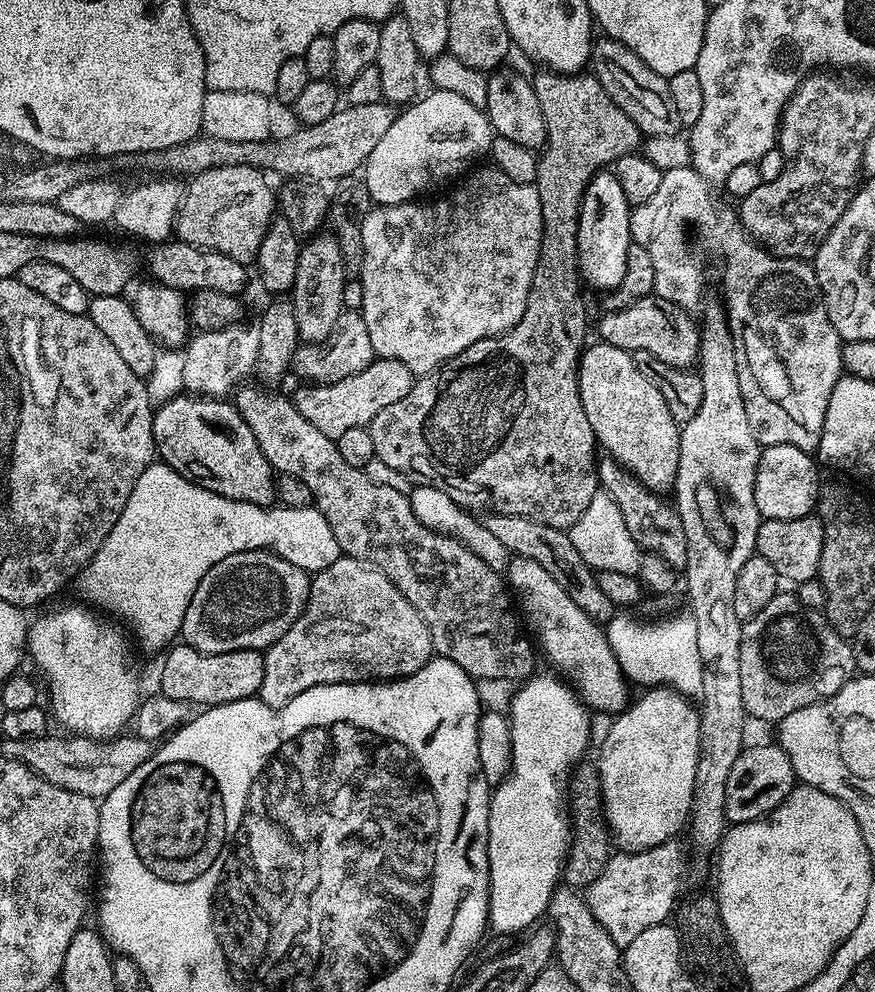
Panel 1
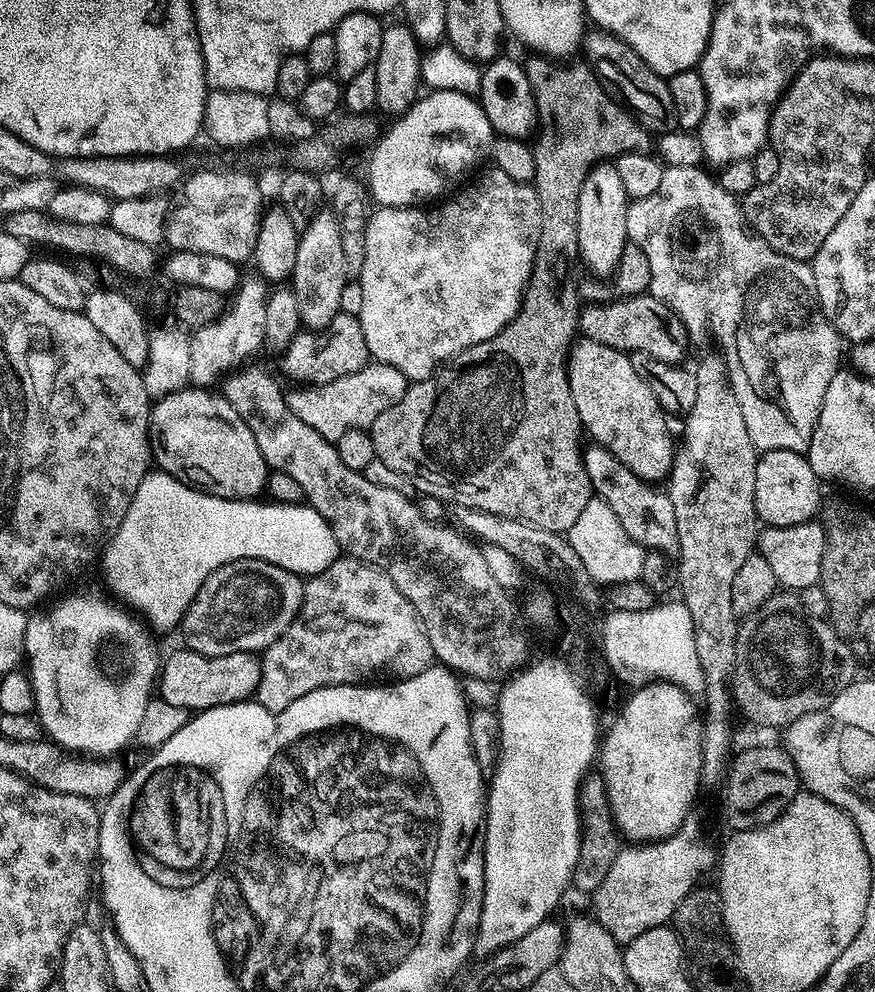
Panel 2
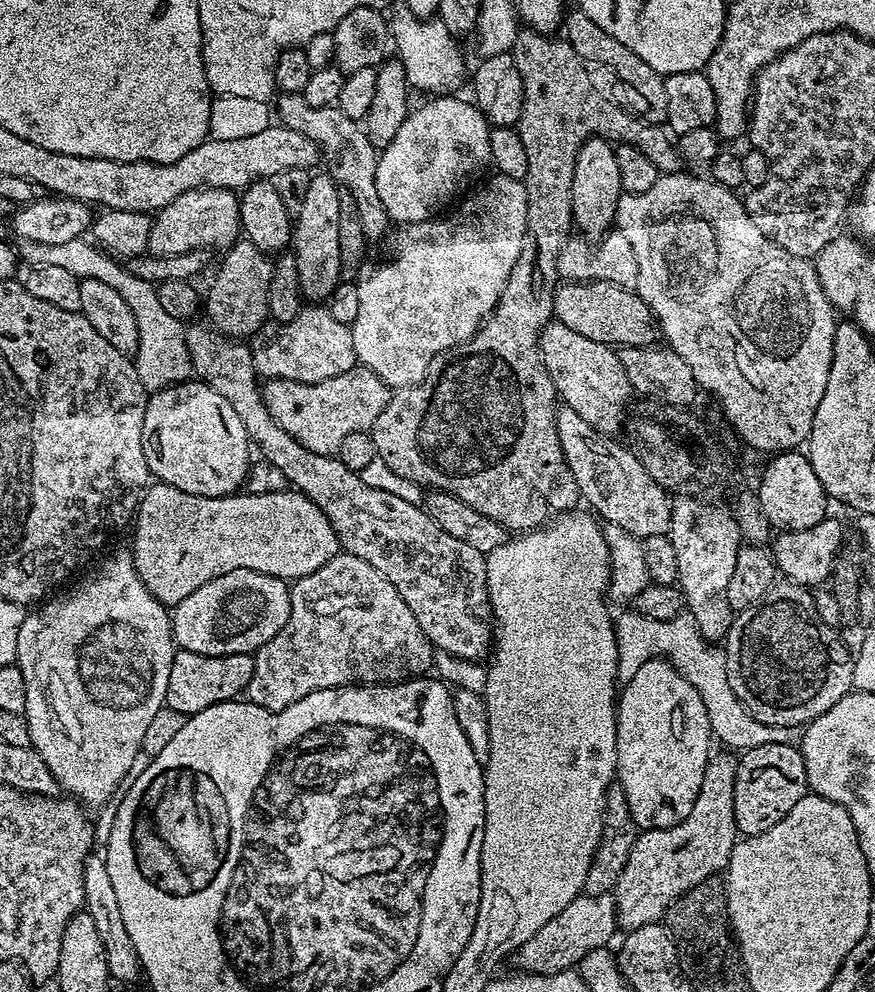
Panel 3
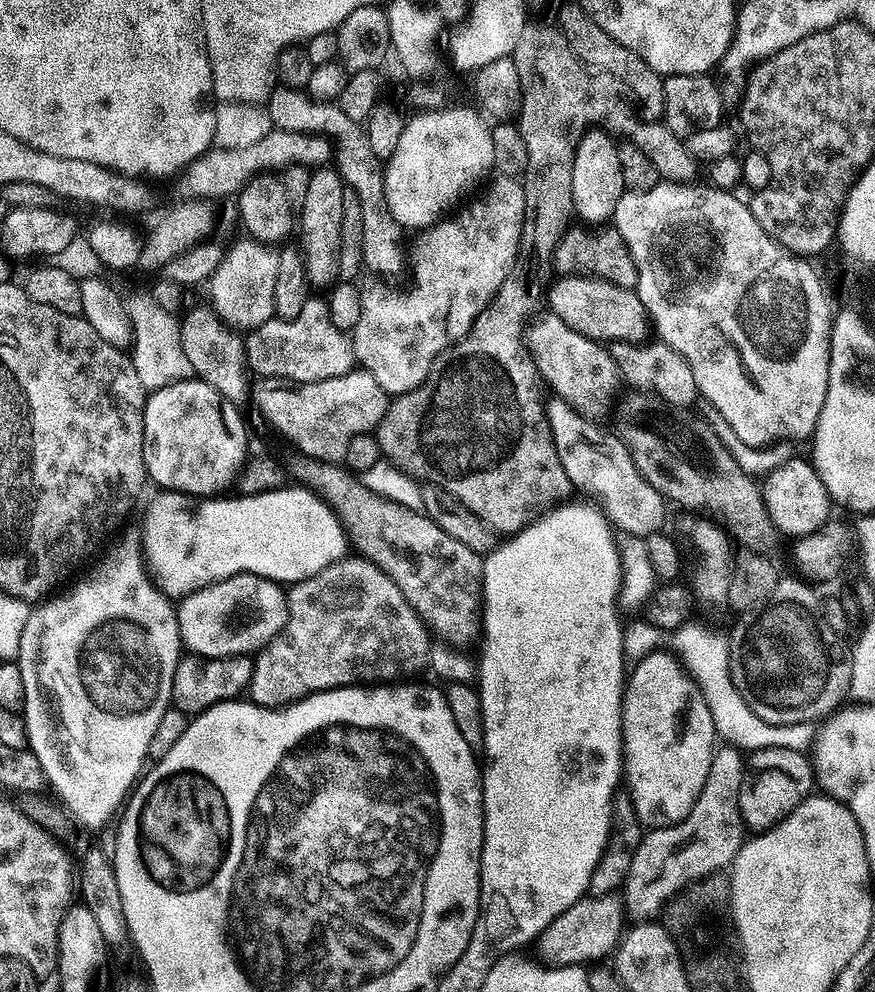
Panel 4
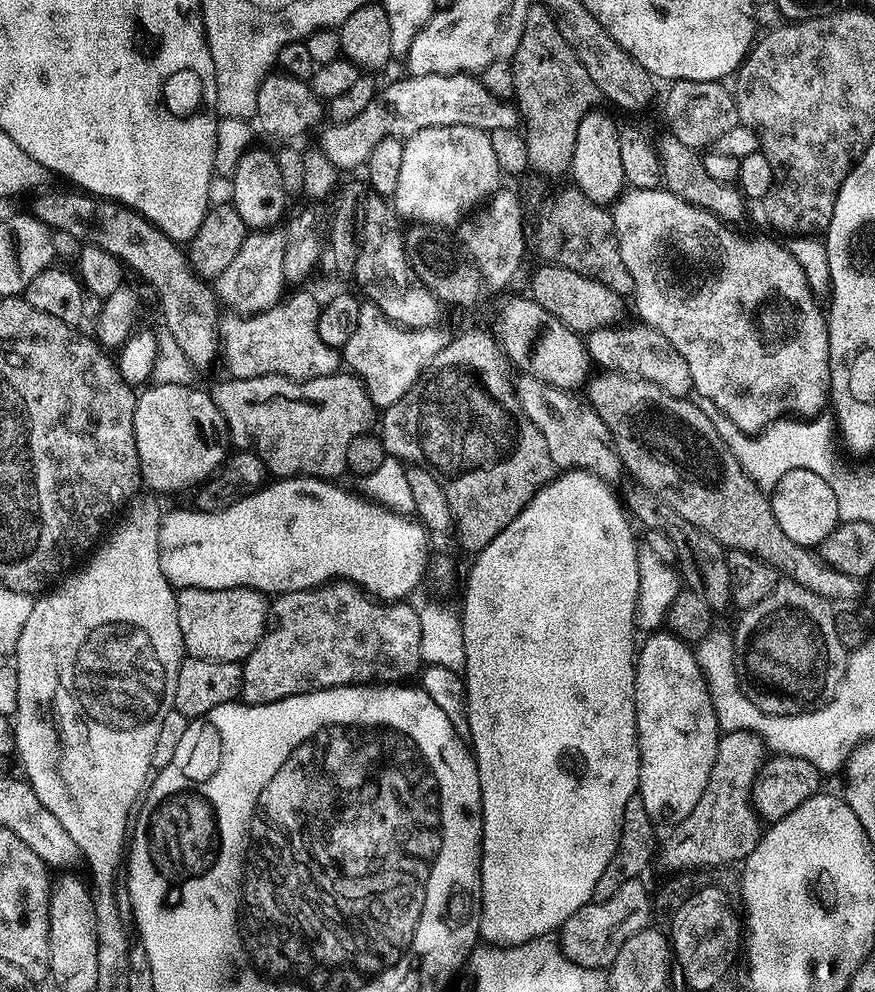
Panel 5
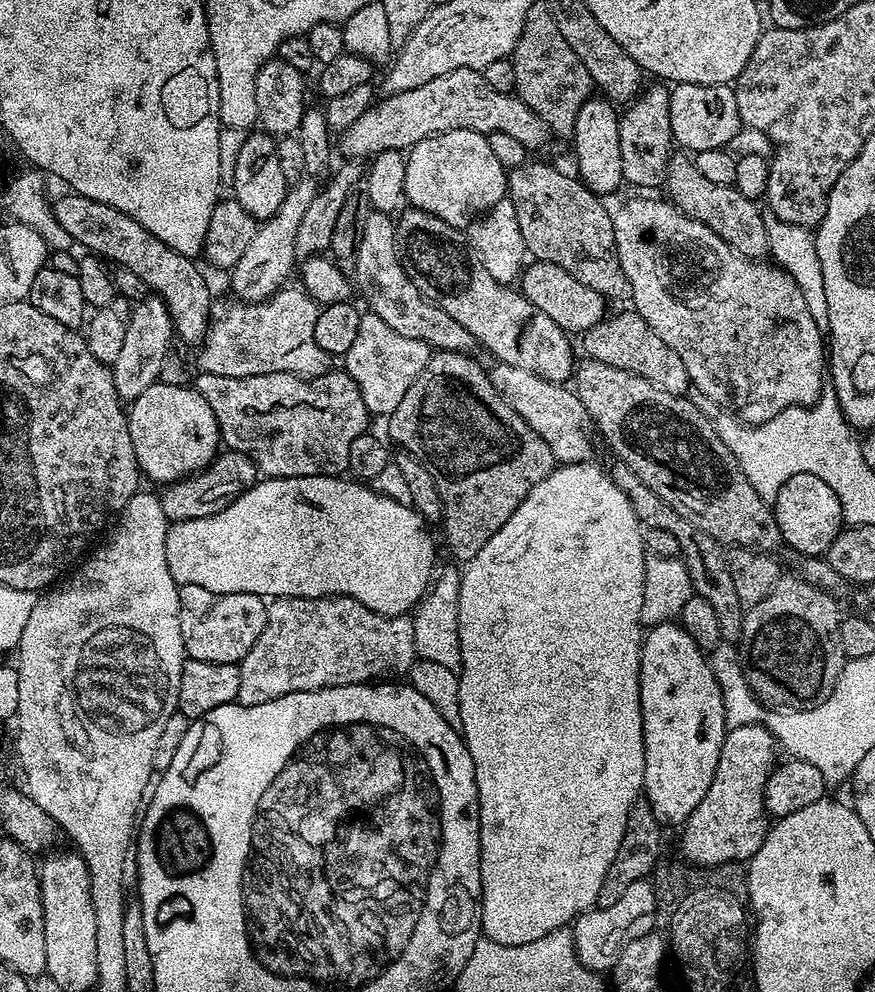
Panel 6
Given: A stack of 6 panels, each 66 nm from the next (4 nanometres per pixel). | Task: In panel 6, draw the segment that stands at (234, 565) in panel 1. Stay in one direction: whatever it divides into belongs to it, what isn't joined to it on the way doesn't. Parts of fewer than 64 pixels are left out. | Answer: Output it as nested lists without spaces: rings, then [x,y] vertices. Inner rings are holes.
[[[179,585],[180,625],[184,655],[190,660],[205,660],[219,664],[239,664],[258,642],[258,634],[266,626],[268,604],[254,594],[213,594],[202,586]]]

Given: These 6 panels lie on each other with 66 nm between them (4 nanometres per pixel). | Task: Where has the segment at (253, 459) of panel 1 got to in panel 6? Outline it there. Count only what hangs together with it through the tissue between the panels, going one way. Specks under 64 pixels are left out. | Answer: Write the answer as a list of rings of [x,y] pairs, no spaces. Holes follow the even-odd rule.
[[[151,384],[131,401],[128,433],[141,473],[159,486],[183,482],[203,472],[222,448],[220,427],[210,402],[195,387],[182,384]]]

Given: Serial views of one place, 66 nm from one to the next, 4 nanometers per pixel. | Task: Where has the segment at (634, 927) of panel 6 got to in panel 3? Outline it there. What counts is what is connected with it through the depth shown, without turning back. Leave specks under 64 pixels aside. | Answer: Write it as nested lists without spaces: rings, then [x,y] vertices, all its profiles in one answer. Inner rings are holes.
[[[578,895],[566,910],[562,910],[562,914],[554,914],[554,918],[534,934],[534,938],[522,942],[518,953],[519,971],[533,976],[553,976],[575,969],[588,952],[609,947],[615,932],[618,932],[615,895]]]

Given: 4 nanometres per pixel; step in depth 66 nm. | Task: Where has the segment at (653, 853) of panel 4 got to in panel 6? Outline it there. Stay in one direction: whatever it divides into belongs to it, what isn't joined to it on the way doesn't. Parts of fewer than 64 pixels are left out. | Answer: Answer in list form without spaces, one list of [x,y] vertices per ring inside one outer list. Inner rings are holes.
[[[760,724],[728,728],[724,733],[724,745],[718,758],[718,770],[714,770],[714,782],[710,782],[710,790],[706,790],[706,798],[698,802],[694,814],[682,826],[684,832],[680,836],[680,852],[685,861],[697,866],[735,865],[747,862],[762,846],[770,827],[768,811],[764,809],[764,787],[768,776],[777,763],[778,745],[770,730]]]

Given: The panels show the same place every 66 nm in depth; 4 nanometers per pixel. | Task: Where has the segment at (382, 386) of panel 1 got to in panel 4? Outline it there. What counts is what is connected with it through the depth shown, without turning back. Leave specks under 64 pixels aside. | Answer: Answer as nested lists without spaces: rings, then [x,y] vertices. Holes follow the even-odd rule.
[[[363,370],[302,385],[279,378],[260,378],[251,385],[251,398],[261,418],[274,431],[281,432],[301,457],[325,464],[340,464],[350,438],[377,428],[390,403],[389,393],[374,382],[374,374]]]

